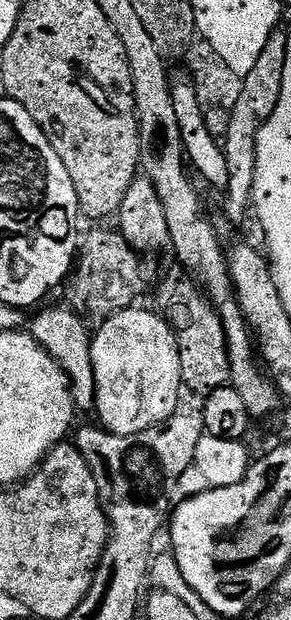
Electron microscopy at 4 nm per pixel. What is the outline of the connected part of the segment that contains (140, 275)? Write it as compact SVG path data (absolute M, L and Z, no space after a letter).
M95 227L84 241L82 238L77 249L77 264L66 289L71 309L106 319L122 309L132 308L138 302L135 300L147 289L147 269L143 266L144 258L129 247L120 233L114 228L99 228L103 227Z

